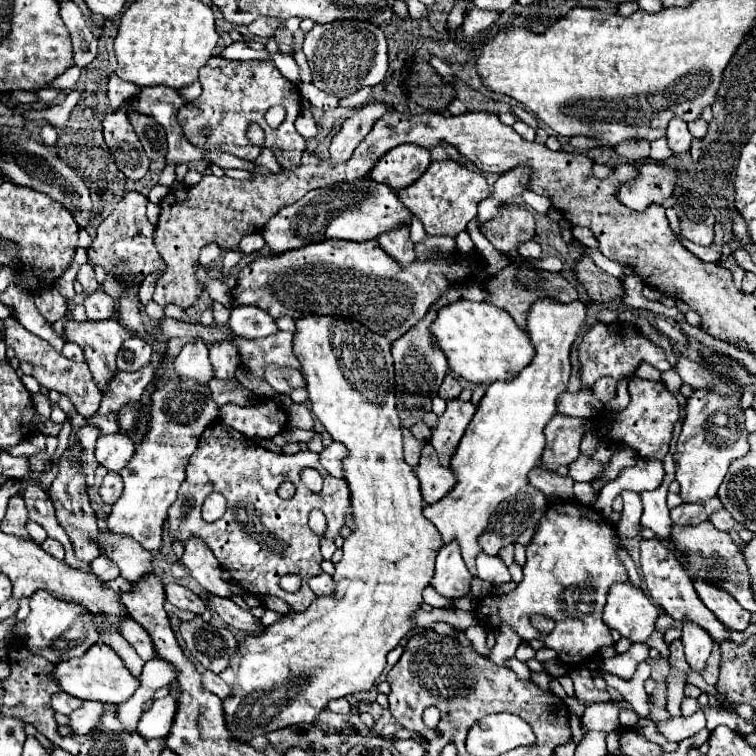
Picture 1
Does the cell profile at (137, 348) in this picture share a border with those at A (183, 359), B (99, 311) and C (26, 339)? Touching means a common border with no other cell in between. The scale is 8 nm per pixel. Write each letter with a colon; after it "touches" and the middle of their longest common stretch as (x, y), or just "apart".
A: apart
B: apart
C: apart

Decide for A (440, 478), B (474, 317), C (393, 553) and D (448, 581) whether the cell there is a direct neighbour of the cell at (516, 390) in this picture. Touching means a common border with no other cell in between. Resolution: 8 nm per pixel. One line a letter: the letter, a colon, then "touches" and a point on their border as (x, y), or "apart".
A: touches (448, 490)
B: touches (525, 367)
C: touches (432, 525)
D: touches (461, 556)

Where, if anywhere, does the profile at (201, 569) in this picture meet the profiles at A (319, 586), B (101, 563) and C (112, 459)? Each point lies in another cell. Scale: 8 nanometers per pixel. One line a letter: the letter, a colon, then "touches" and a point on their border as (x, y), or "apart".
A: apart
B: apart
C: apart

